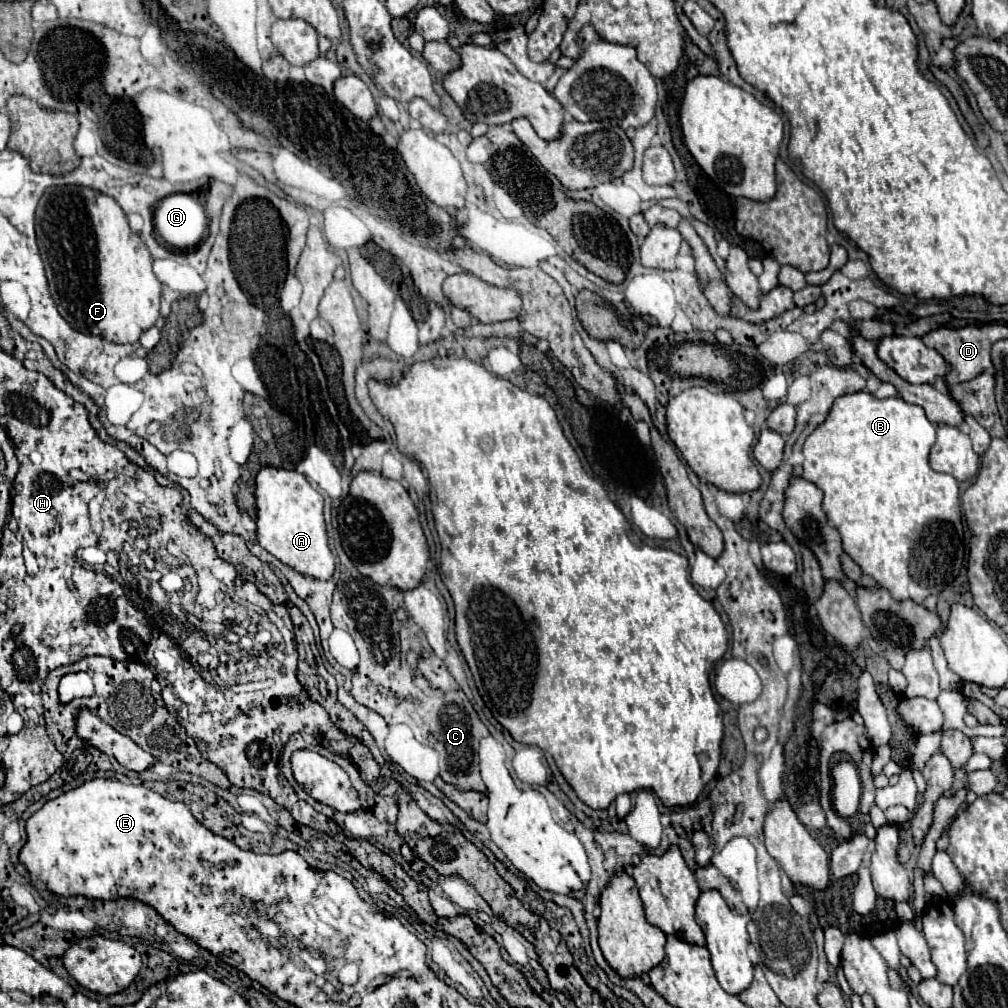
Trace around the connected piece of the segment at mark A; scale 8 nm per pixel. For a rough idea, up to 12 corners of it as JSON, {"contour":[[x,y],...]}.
{"contour":[[298,471],[256,477],[258,543],[328,581],[322,495]]}

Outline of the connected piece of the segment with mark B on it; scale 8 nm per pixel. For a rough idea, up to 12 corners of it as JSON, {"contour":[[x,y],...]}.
{"contour":[[844,393],[804,479],[842,549],[922,603],[964,561],[958,483],[902,397]]}

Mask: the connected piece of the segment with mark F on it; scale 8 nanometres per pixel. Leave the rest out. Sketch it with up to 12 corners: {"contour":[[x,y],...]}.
{"contour":[[46,189],[36,237],[74,329],[136,343],[150,251],[110,195]]}

